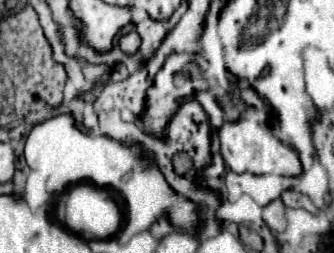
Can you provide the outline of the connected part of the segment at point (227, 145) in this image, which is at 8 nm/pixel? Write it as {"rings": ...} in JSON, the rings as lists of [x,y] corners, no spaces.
{"rings":[[[254,108],[243,110],[240,121],[230,123],[226,121],[220,131],[220,151],[224,157],[224,163],[230,171],[234,173],[274,173],[274,175],[284,175],[284,177],[298,177],[302,173],[302,163],[296,155],[294,149],[286,147],[280,139],[276,139],[269,129],[269,120],[266,128],[268,116],[262,112],[259,114]]]}

